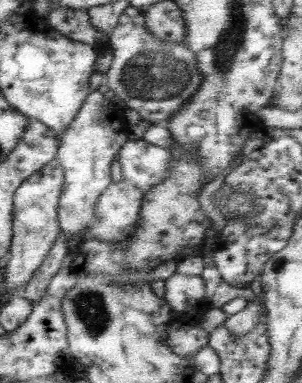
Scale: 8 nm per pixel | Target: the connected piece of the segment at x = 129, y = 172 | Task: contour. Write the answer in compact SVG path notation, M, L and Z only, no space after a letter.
M142 138L125 141L118 152L123 183L137 187L145 194L169 174L171 157L166 148L152 145Z

